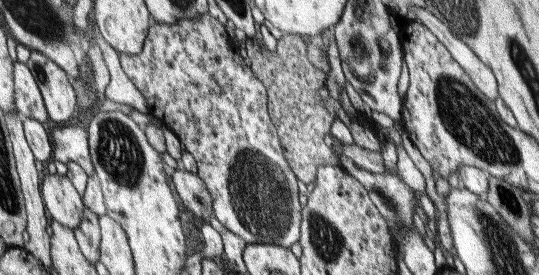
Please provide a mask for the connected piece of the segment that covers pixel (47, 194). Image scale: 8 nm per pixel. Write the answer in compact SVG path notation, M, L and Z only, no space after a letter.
M45 171L41 175L39 189L47 217L67 225L69 229L75 229L83 217L85 205L81 203L83 197L77 193L71 181L65 175L51 175Z

